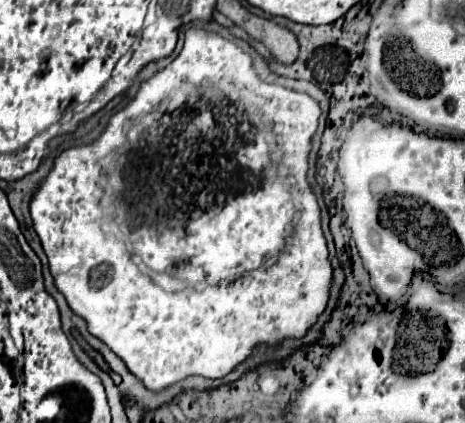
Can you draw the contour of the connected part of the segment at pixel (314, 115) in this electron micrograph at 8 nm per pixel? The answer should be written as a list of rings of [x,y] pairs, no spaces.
[[[203,28],[186,31],[182,53],[164,71],[156,73],[154,83],[156,87],[152,91],[146,91],[146,95],[138,97],[138,99],[146,99],[148,103],[146,111],[152,113],[126,115],[126,109],[122,109],[110,119],[106,131],[98,141],[94,141],[92,145],[72,147],[64,151],[54,161],[54,167],[46,177],[46,181],[38,187],[30,203],[30,213],[32,213],[34,229],[48,255],[50,271],[54,275],[56,287],[66,297],[72,311],[88,321],[88,331],[98,339],[102,339],[126,363],[126,367],[138,379],[142,379],[142,383],[148,389],[160,391],[184,379],[186,375],[202,375],[210,379],[224,377],[240,361],[244,361],[252,353],[254,345],[258,343],[280,343],[284,337],[302,337],[328,303],[332,267],[328,261],[329,253],[321,228],[320,207],[307,181],[312,135],[318,128],[321,115],[319,104],[312,97],[308,97],[307,93],[286,89],[278,83],[262,81],[253,69],[252,56],[239,46],[237,37],[231,33],[221,33],[212,29],[211,32]]]

